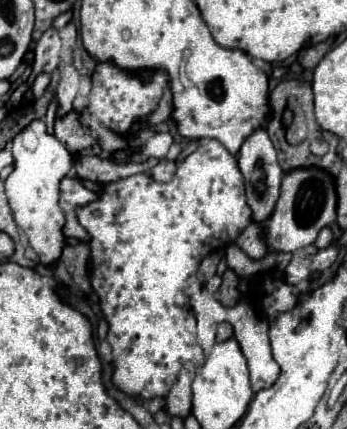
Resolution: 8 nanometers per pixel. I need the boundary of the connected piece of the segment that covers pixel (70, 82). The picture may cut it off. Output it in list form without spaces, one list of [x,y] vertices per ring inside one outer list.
[[[61,63],[59,69],[61,69],[61,81],[57,87],[57,103],[59,103],[57,117],[65,117],[67,113],[73,111],[73,101],[79,91],[81,75],[77,73],[77,69],[71,63]]]

